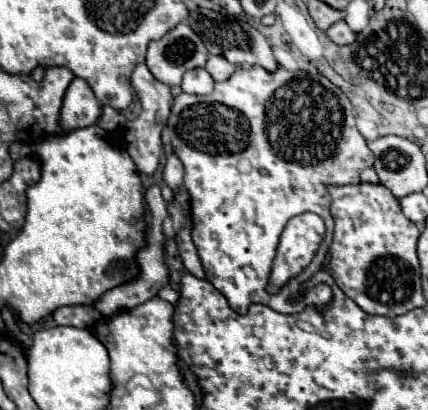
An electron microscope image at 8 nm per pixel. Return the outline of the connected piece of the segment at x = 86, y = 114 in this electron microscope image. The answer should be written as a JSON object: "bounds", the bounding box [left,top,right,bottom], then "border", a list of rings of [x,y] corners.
{"bounds":[60,78,96,132],"border":[[[74,78],[66,90],[60,122],[66,132],[96,124],[96,96],[90,84],[82,78]]]}

